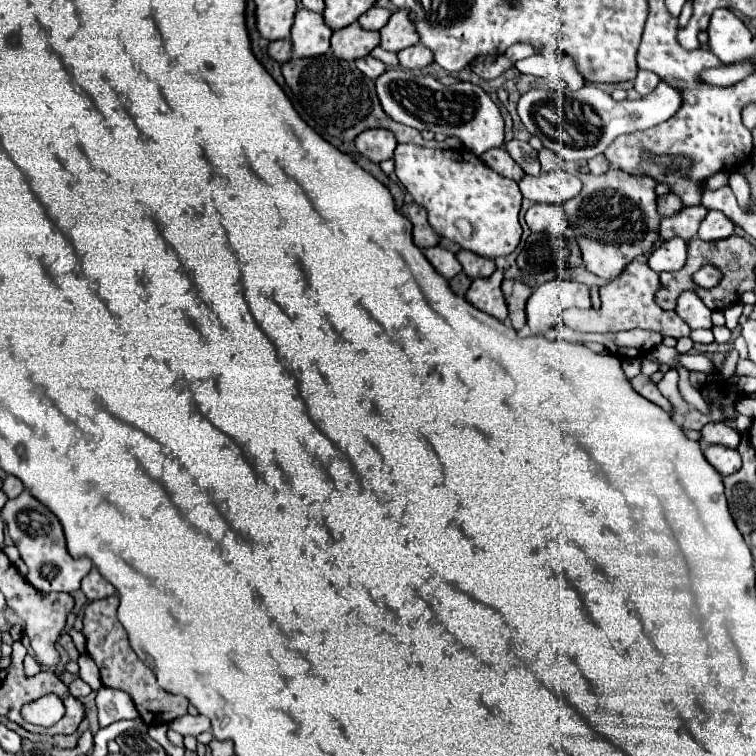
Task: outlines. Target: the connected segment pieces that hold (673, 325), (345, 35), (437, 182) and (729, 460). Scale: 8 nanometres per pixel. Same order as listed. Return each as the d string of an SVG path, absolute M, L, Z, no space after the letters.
M632 261L626 271L622 271L620 277L614 281L606 283L600 287L600 301L602 307L598 311L588 309L568 309L562 313L562 319L568 327L582 331L582 333L608 333L608 331L628 331L634 327L656 331L662 335L670 335L674 339L690 335L690 327L674 313L674 311L664 311L654 303L654 293L658 289L658 275L648 267L648 263Z
M358 23L348 25L346 29L338 29L332 33L330 49L338 59L354 61L360 57L366 57L370 49L374 49L380 43L378 31L364 31Z
M400 143L394 151L394 163L396 163L396 171L394 171L396 177L406 187L406 191L412 195L412 199L428 211L428 223L434 227L434 231L440 237L446 237L458 243L462 249L468 249L488 259L510 255L518 247L520 235L522 235L522 227L518 223L522 193L516 181L498 175L468 149L444 151L444 149L426 149L420 145Z
M706 445L704 447L704 457L708 463L720 473L720 475L732 475L740 469L742 461L736 449L724 447L724 445Z

